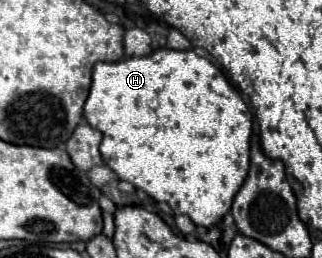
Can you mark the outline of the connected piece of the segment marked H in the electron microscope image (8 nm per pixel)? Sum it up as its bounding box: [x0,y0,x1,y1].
[83,49,253,225]

